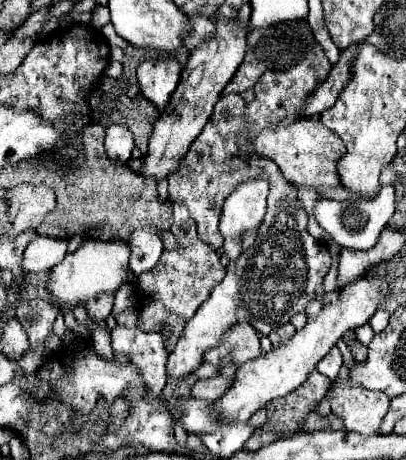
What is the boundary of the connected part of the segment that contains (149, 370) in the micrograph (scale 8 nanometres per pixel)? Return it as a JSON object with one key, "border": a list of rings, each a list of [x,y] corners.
{"border":[[[115,326],[111,330],[111,344],[115,354],[125,354],[143,378],[143,386],[153,394],[155,400],[161,398],[165,386],[165,362],[167,350],[163,336],[159,332],[143,332],[139,328]]]}

